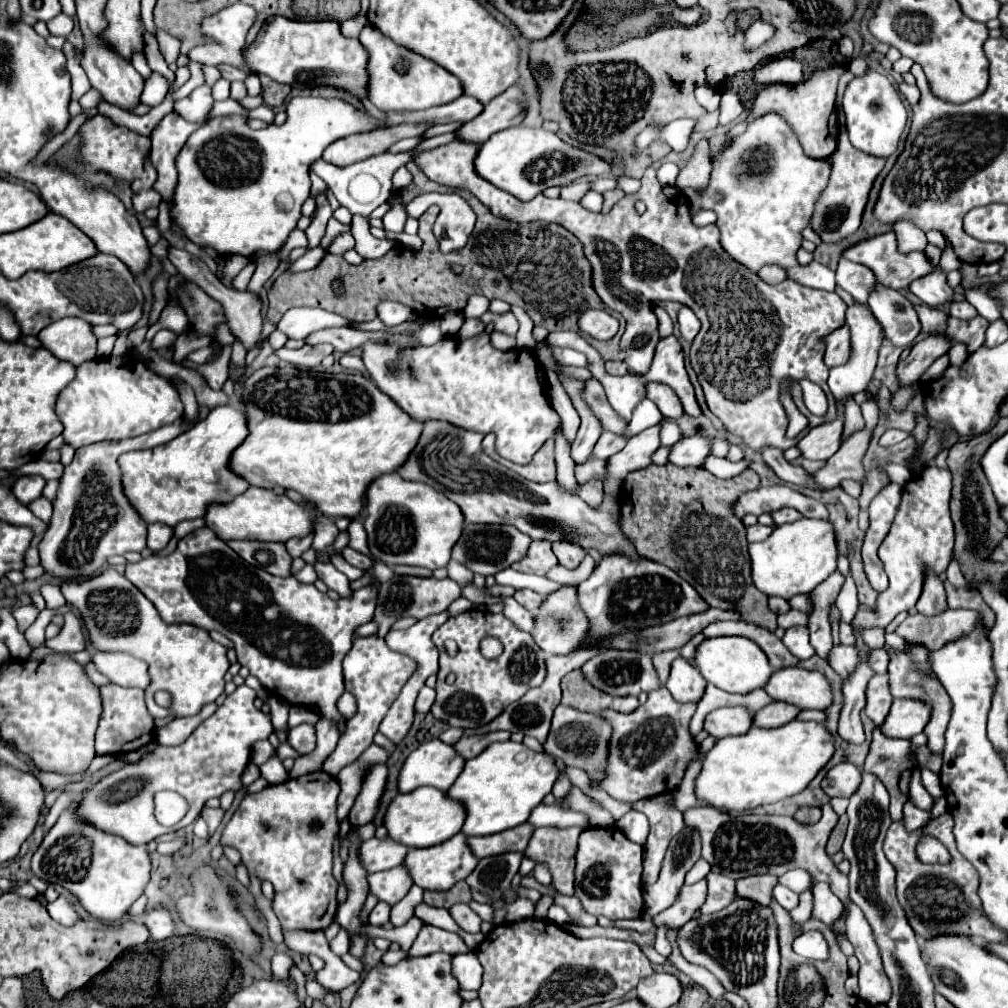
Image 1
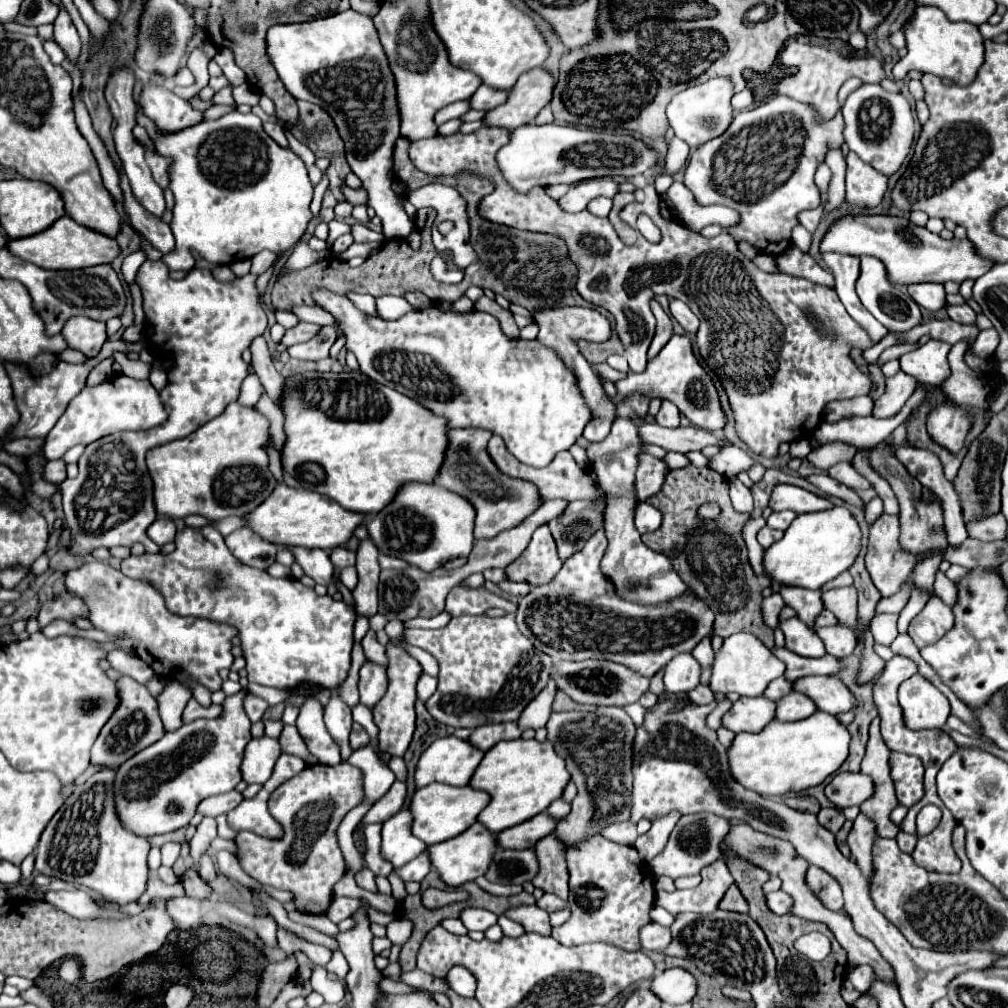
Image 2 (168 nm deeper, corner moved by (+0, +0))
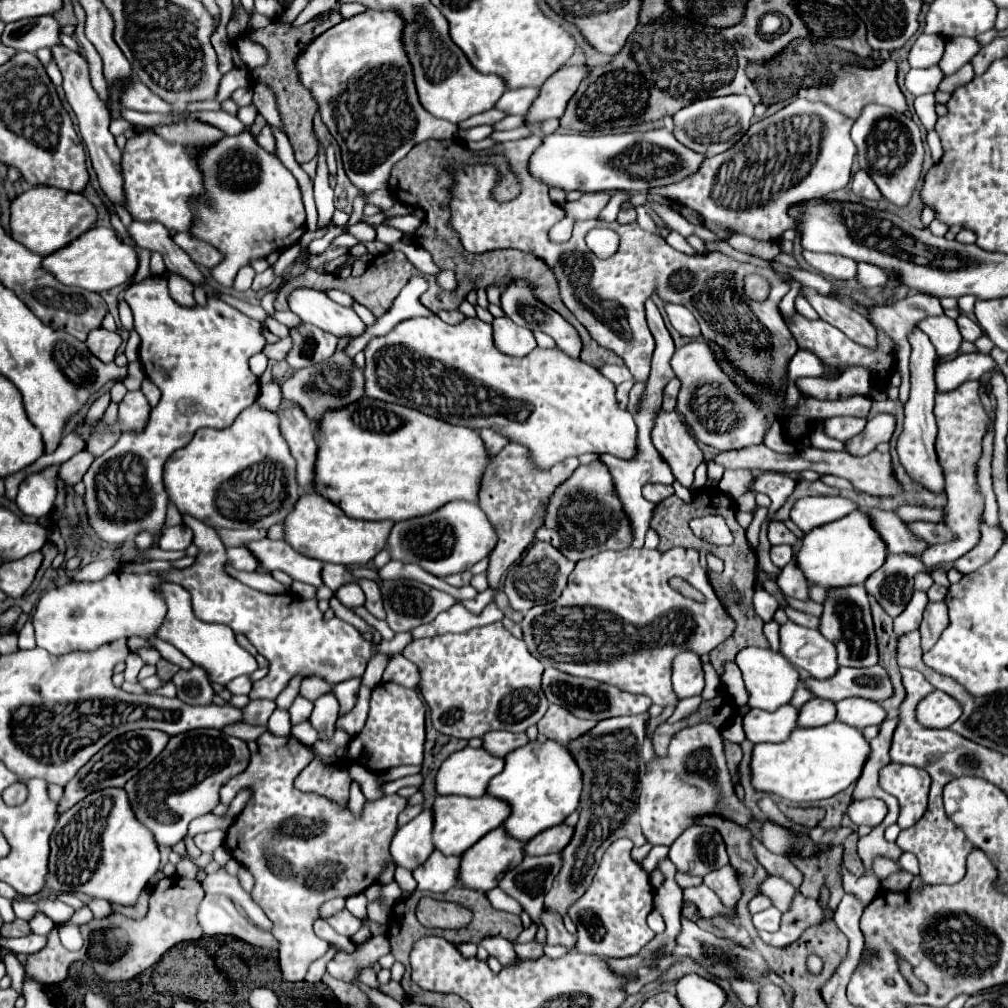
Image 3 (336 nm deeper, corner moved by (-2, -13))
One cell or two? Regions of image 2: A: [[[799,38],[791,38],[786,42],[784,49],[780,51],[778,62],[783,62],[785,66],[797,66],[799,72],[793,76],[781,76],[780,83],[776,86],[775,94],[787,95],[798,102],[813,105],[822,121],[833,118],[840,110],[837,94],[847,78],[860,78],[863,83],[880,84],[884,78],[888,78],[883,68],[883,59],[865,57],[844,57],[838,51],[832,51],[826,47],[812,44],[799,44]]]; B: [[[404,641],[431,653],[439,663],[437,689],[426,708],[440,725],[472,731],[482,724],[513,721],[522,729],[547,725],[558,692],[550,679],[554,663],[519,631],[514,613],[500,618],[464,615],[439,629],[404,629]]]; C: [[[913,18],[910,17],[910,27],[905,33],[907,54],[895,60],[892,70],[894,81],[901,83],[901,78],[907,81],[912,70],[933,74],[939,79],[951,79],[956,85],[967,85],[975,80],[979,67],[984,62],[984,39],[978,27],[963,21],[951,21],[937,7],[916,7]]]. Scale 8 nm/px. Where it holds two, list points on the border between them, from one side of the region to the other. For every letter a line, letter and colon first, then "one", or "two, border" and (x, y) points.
A: one
B: two, border (550, 680), (522, 711), (517, 721)
C: one

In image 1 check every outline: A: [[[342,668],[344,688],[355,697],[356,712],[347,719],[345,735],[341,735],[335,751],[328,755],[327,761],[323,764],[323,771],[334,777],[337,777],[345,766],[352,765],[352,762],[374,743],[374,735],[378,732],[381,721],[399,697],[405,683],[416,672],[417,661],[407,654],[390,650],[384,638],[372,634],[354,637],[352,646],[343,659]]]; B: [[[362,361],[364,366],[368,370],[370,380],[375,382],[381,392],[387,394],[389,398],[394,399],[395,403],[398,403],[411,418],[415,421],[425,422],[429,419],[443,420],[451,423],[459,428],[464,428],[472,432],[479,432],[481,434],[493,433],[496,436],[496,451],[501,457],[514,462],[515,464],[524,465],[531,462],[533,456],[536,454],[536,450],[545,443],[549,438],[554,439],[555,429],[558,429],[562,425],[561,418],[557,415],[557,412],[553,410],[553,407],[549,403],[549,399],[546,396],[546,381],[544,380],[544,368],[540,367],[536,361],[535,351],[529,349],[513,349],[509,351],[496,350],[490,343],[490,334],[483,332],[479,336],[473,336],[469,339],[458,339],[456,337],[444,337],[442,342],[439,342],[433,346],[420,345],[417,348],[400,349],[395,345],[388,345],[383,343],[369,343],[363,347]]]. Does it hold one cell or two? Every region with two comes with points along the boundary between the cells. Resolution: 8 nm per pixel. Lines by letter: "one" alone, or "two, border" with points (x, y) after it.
A: one
B: one

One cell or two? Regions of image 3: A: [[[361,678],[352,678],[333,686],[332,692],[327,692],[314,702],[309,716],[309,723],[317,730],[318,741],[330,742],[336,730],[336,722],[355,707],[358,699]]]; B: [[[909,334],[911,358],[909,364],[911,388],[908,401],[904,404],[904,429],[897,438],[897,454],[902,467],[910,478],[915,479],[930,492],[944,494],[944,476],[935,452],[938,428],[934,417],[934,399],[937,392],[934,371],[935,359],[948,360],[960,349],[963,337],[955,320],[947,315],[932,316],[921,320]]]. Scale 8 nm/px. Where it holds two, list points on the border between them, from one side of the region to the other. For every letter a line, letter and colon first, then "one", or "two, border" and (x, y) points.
A: two, border (332, 691), (339, 707), (337, 711), (338, 717)
B: two, border (918, 325), (934, 347), (935, 353), (938, 356)

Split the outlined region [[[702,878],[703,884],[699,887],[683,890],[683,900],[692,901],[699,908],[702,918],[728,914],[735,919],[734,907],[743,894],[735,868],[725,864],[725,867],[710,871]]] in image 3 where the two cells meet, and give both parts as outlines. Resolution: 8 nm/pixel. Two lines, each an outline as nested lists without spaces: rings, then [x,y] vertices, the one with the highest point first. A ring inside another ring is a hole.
[[[725,864],[725,867],[710,871],[703,878],[703,884],[712,889],[725,907],[734,908],[743,894],[740,878],[736,875],[734,867]]]
[[[705,884],[683,890],[683,900],[692,901],[699,908],[702,918],[710,918],[721,914],[728,914],[728,916],[736,918],[735,908],[725,907],[719,896]]]

